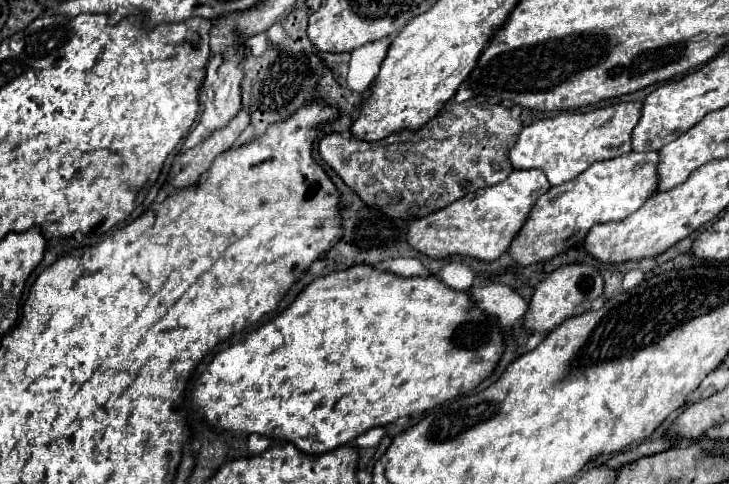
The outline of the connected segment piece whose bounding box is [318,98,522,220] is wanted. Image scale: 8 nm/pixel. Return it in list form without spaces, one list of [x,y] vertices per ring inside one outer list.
[[[474,98],[466,102],[446,104],[428,124],[418,130],[402,130],[390,134],[388,138],[376,142],[364,142],[356,138],[344,138],[340,134],[328,134],[320,140],[320,156],[336,170],[336,174],[358,194],[366,204],[384,210],[386,216],[394,218],[422,218],[430,212],[436,212],[440,206],[448,206],[450,202],[466,196],[468,192],[476,192],[480,188],[488,188],[500,184],[514,170],[508,160],[508,150],[516,144],[518,134],[522,130],[522,118],[512,118],[510,108],[502,104],[478,104]]]

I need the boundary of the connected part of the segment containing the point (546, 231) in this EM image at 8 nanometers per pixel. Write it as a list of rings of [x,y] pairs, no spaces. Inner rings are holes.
[[[628,152],[618,158],[606,160],[606,162],[594,162],[586,172],[576,176],[570,182],[564,182],[560,186],[552,186],[534,206],[532,216],[526,220],[522,230],[518,232],[516,240],[510,244],[508,254],[522,266],[544,262],[566,250],[570,244],[584,242],[588,230],[594,224],[610,222],[610,220],[624,220],[632,212],[636,212],[650,196],[658,192],[658,152]]]

